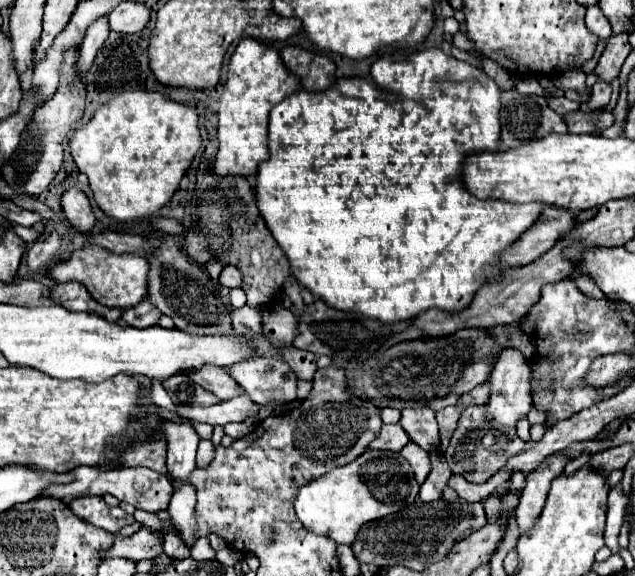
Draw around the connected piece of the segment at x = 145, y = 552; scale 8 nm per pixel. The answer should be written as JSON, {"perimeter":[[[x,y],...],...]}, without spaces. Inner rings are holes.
{"perimeter":[[[140,528],[132,536],[120,536],[118,532],[112,534],[114,542],[110,548],[102,550],[104,558],[128,558],[128,560],[150,560],[154,554],[162,552],[162,534],[152,532],[148,528]]]}

